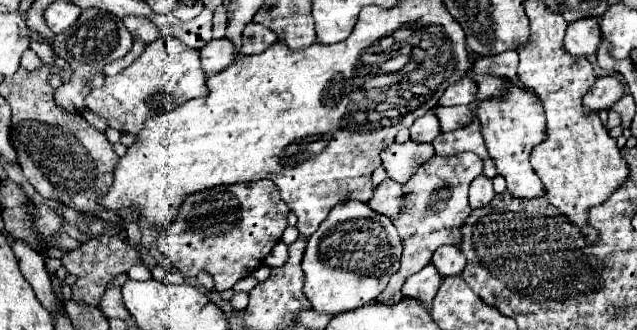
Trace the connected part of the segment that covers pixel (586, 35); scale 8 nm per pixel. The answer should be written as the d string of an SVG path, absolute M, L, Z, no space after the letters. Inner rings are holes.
M583 18L575 20L567 26L565 34L565 50L573 56L589 56L595 54L601 44L599 20L597 18Z

